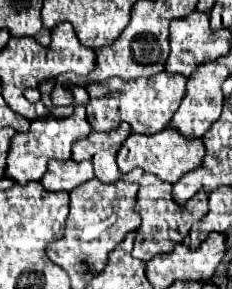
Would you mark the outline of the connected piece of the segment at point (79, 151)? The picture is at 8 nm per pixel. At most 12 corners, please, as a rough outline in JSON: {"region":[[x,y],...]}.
{"region":[[129,124],[111,132],[91,132],[73,144],[75,162],[89,160],[97,180],[117,182],[117,148]]}

